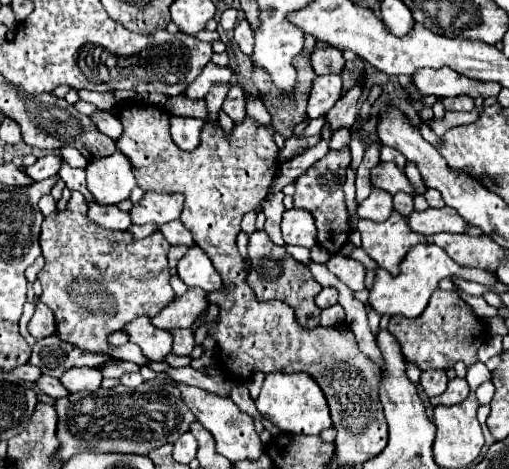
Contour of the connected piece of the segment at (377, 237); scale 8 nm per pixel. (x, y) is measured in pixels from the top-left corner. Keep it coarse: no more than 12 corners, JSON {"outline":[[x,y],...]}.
{"outline":[[395,211],[361,219],[363,251],[391,275],[411,247],[427,241]]}

